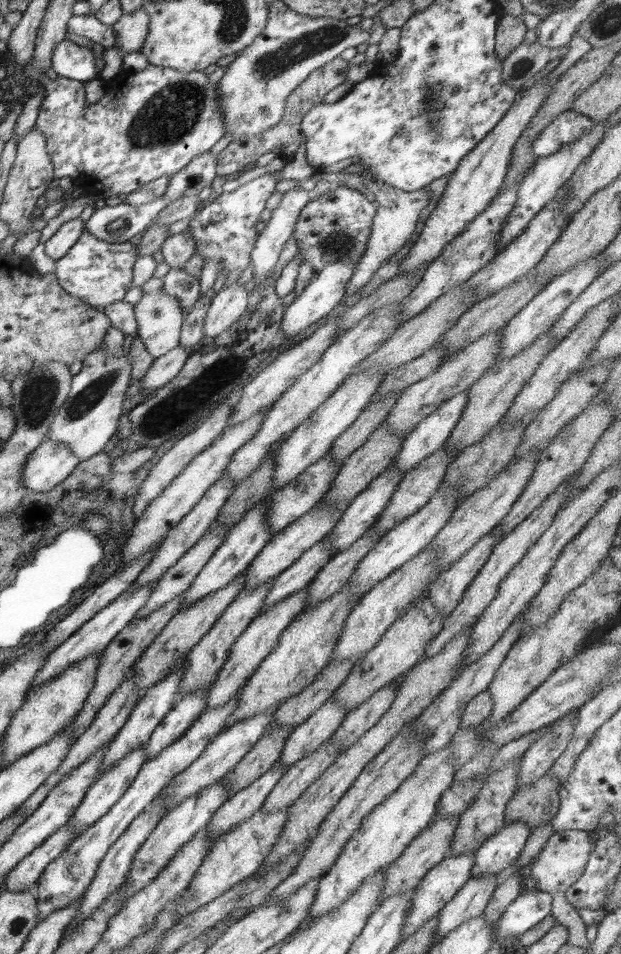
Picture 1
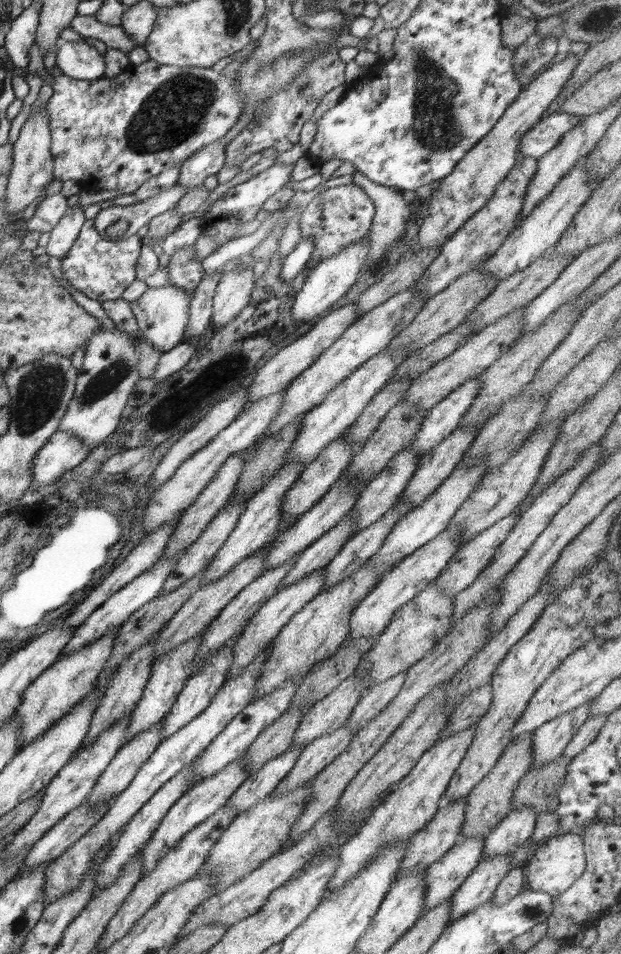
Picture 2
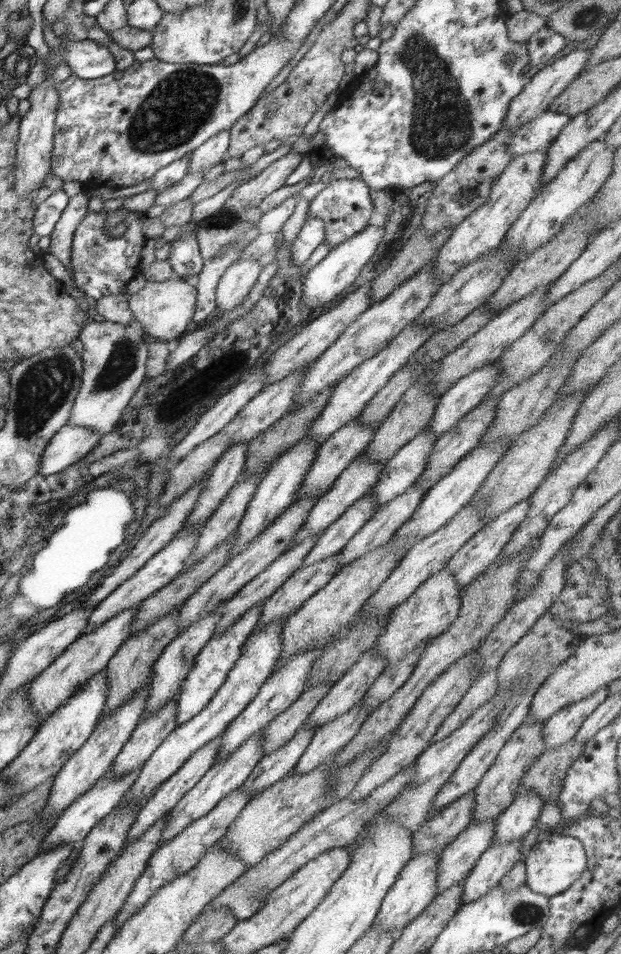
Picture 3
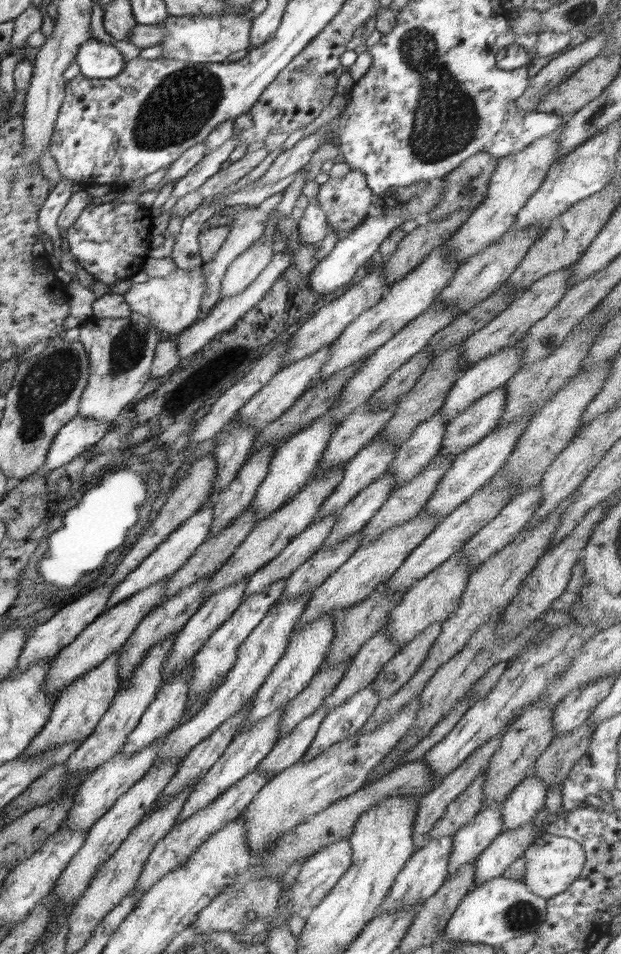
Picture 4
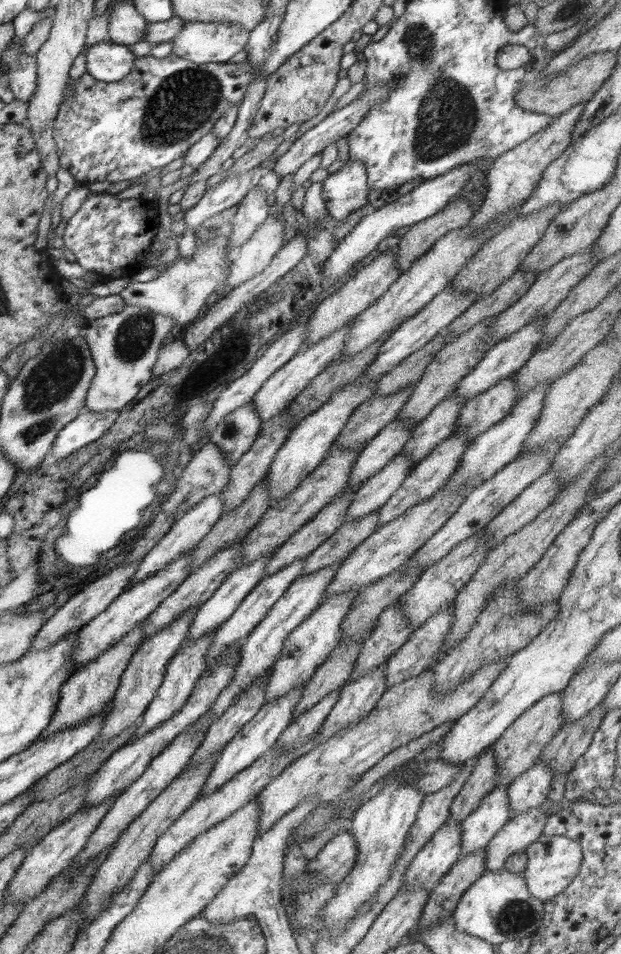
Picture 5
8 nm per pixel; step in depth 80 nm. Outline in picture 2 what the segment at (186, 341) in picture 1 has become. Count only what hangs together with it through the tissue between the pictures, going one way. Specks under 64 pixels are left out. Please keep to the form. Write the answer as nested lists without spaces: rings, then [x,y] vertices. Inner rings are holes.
[[[216,271],[214,275],[205,274],[196,287],[189,304],[189,319],[183,341],[198,340],[202,332],[211,326],[213,296],[216,294],[217,284],[222,278],[221,271]]]

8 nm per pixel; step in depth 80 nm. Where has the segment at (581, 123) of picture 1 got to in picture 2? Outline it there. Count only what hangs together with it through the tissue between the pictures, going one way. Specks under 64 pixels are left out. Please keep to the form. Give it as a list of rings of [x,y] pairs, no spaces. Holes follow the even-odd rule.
[[[566,113],[552,114],[540,123],[536,122],[522,135],[518,152],[539,159],[557,146],[562,137],[582,120],[582,117]]]

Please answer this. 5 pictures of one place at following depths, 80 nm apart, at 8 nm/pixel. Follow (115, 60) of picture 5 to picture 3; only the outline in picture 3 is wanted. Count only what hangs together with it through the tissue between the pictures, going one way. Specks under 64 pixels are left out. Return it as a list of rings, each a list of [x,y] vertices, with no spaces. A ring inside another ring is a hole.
[[[99,39],[70,42],[66,49],[64,63],[70,67],[73,76],[96,79],[116,71],[114,57]]]

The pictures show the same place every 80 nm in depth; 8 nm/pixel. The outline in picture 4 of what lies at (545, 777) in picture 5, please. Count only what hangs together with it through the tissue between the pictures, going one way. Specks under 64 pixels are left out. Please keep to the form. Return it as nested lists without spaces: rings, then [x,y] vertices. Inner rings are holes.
[[[527,776],[501,805],[503,830],[515,830],[531,822],[545,807],[547,792],[547,786],[539,778]]]

